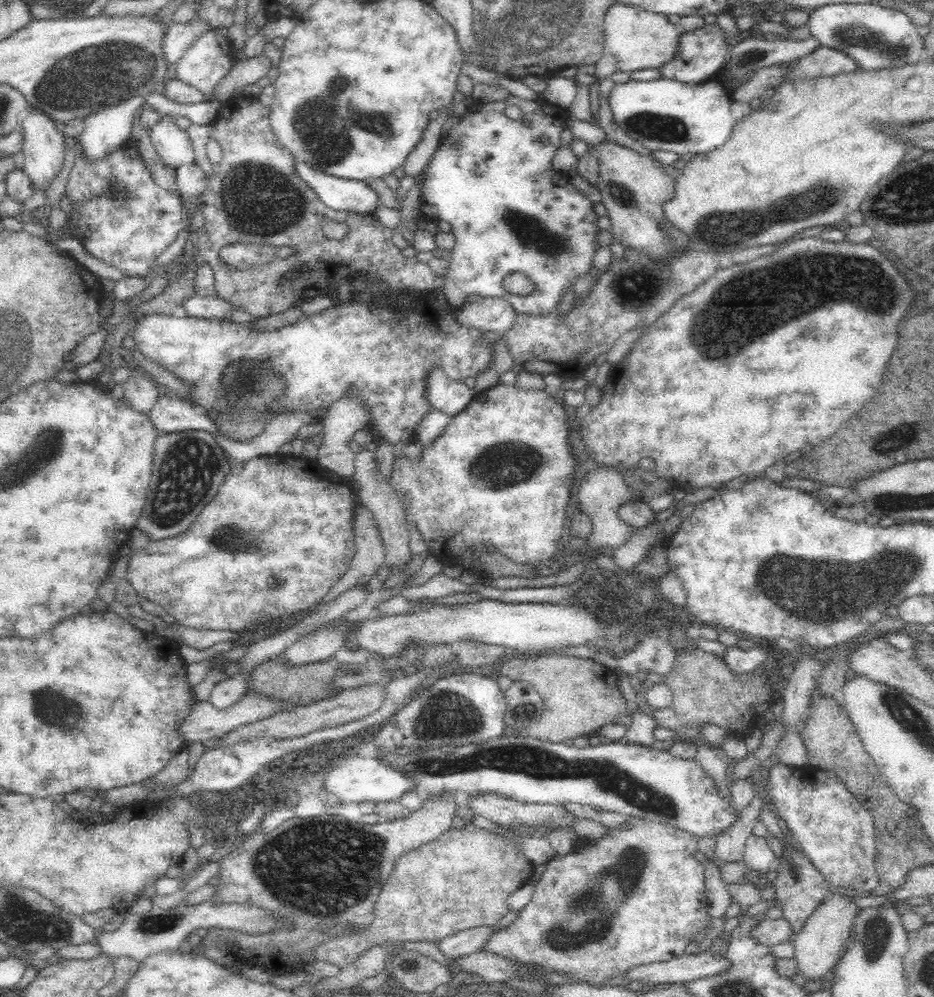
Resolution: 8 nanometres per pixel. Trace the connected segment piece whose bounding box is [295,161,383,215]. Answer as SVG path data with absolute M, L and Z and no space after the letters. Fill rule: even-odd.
M295 161L298 176L305 182L318 198L332 211L348 212L348 214L375 215L382 194L377 194L362 180L338 178L326 174L306 163Z

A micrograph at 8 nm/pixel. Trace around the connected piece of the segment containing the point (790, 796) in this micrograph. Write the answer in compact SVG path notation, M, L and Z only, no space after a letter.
M773 765L768 769L768 780L766 780L766 787L769 794L770 806L775 813L781 816L782 820L787 824L788 830L794 837L794 841L798 842L798 845L805 850L806 856L813 862L814 866L825 876L825 879L834 887L851 888L852 890L867 890L872 891L879 885L880 879L878 879L878 873L875 869L876 862L876 836L875 826L873 823L872 815L866 807L861 805L861 802L845 787L845 782L841 781L841 778L837 777L837 774L830 772L829 770L820 770L810 765L804 765L801 768L793 768L789 765Z

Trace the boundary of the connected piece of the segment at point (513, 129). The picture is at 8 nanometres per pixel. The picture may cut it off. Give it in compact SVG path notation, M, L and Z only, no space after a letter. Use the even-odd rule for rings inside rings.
M510 96L507 101L503 102L490 102L489 104L480 103L479 106L462 114L460 117L460 124L450 130L446 130L443 133L439 148L432 156L430 162L421 170L421 172L415 177L415 180L419 180L422 185L420 195L420 216L433 222L446 221L446 223L452 226L451 232L455 236L454 248L451 250L451 259L449 261L448 272L444 276L443 292L447 302L452 306L460 308L462 305L467 304L467 300L470 295L478 294L483 297L498 297L507 300L513 307L515 312L524 313L528 315L543 315L553 313L562 292L574 282L574 278L578 274L584 274L588 272L588 268L592 266L592 254L596 250L596 232L598 232L598 226L596 226L596 214L594 211L594 203L589 198L584 198L578 190L574 190L574 186L558 186L555 184L557 174L562 174L562 171L552 169L551 160L558 152L558 148L561 147L560 133L566 126L567 110L560 106L554 106L547 104L544 100L538 100L536 102L520 101L520 98ZM509 106L517 106L518 110L522 111L522 118L510 118L510 114L506 114L506 108ZM543 136L547 136L548 144L542 144L540 139ZM511 272L522 272L528 276L532 283L534 283L534 292L530 294L510 294L506 292L503 287L503 278L508 276Z

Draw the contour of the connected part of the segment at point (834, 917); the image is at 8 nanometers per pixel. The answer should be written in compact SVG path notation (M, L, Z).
M830 892L818 904L818 908L810 914L806 924L793 936L794 957L799 974L806 979L822 979L831 975L837 962L845 953L846 940L851 939L849 930L852 927L854 916L858 908L852 902L852 897Z

